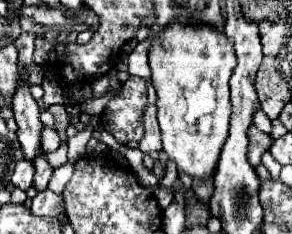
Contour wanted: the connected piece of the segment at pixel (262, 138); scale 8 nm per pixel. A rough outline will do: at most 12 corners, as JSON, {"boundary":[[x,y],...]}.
{"boundary":[[254,124],[248,132],[252,166],[260,164],[262,154],[272,146],[272,138]]}

